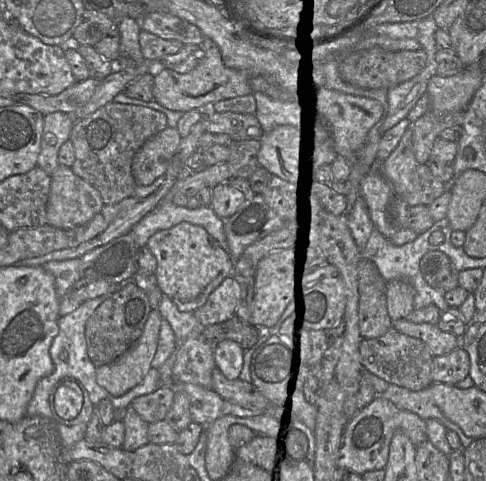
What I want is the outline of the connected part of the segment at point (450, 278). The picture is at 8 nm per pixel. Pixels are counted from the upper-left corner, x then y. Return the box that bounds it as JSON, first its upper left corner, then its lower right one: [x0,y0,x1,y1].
[420,250,459,292]

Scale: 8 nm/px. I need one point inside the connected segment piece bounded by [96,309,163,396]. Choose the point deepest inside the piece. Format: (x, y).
(126, 372)

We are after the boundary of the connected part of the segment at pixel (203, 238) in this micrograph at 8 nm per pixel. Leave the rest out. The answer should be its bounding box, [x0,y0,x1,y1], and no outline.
[147,222,234,312]

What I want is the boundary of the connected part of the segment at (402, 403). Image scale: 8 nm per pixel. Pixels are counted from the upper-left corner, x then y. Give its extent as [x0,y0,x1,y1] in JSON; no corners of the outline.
[378,384,468,449]

